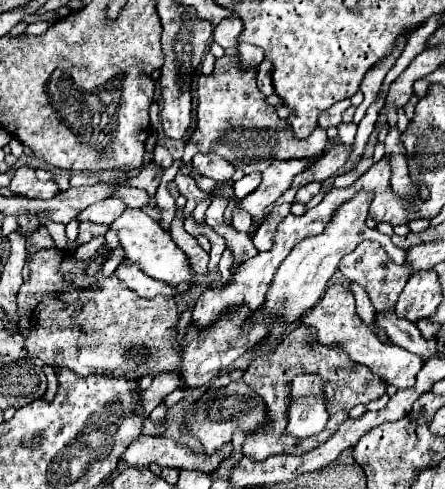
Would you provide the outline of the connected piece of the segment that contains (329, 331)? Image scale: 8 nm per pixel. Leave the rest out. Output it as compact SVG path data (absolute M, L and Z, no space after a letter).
M342 285L328 287L326 293L322 295L320 303L316 303L316 307L312 307L310 311L306 311L300 317L300 323L304 327L314 327L316 329L316 341L320 345L340 343L344 347L344 351L348 351L348 355L356 363L368 367L376 377L380 377L382 381L388 381L394 387L412 387L416 373L424 365L424 359L418 359L418 355L412 355L412 353L392 345L392 343L380 341L376 337L376 333L356 313L356 303L354 303L352 291L342 287Z

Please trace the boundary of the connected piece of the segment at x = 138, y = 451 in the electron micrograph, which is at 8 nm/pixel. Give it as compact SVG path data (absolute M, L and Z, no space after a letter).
M136 437L120 461L126 461L134 467L148 467L150 463L156 463L160 467L174 467L174 469L190 469L190 471L214 471L224 459L232 457L232 443L222 445L220 451L212 455L196 453L186 445L178 445L166 437Z

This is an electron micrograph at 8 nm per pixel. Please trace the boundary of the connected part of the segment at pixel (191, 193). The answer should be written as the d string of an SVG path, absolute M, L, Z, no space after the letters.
M178 173L176 179L174 179L174 185L178 187L178 191L180 191L186 199L194 199L196 203L198 203L198 201L208 201L208 203L212 201L212 195L204 193L202 189L198 189L196 183L194 183L194 179L192 179L190 175L182 175L182 173Z

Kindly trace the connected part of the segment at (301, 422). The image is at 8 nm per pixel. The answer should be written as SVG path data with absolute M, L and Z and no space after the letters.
M298 375L290 383L292 405L288 409L288 429L286 433L294 437L312 437L320 433L328 423L328 413L324 407L324 385L318 375Z

